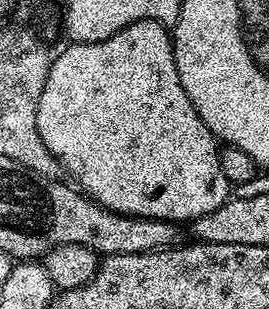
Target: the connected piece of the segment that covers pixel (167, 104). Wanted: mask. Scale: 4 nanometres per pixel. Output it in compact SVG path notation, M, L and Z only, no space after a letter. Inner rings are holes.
M135 21L125 29L119 29L117 33L110 35L110 39L102 39L98 43L72 43L67 47L69 49L64 49L52 57L46 87L42 87L42 99L38 99L38 135L42 135L42 143L46 143L50 155L54 155L61 170L73 177L71 180L78 186L79 192L104 209L125 213L127 217L149 217L155 221L177 223L191 223L202 215L210 215L229 200L230 186L226 175L222 175L218 142L206 127L206 123L202 123L198 111L194 111L194 103L190 103L190 95L186 95L182 79L178 79L172 38L165 26L156 21Z

